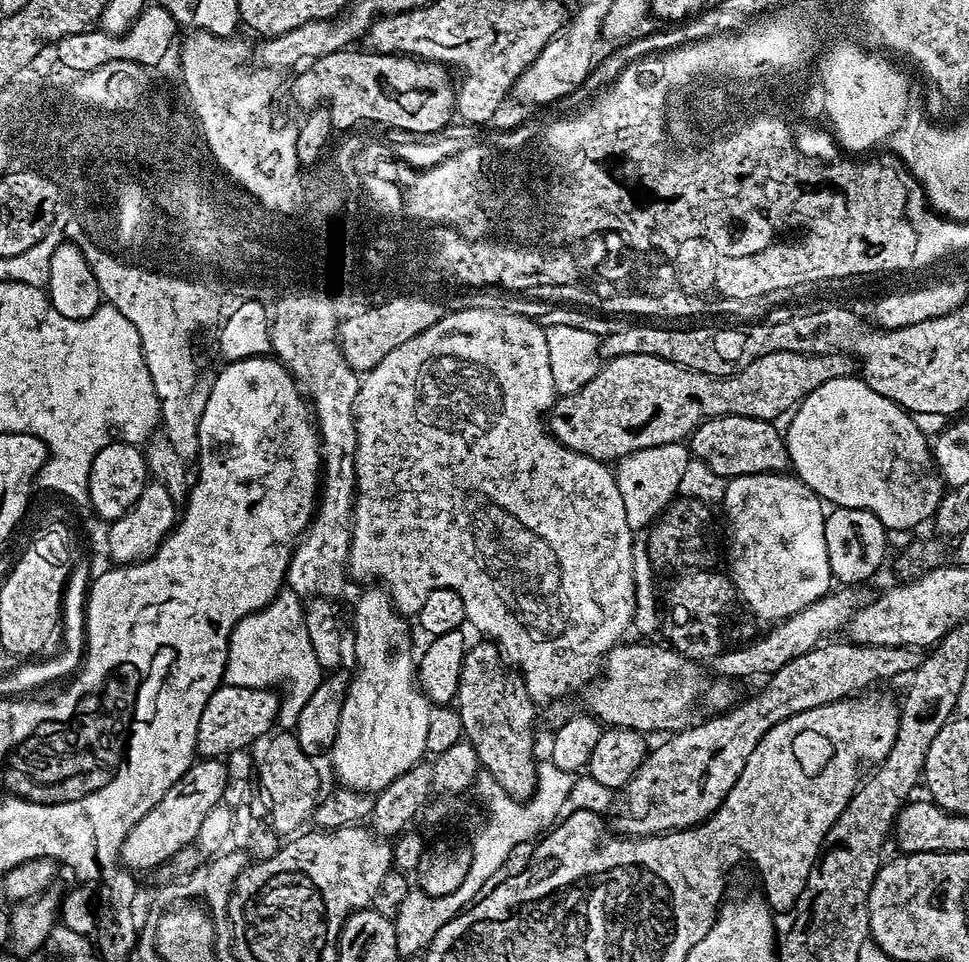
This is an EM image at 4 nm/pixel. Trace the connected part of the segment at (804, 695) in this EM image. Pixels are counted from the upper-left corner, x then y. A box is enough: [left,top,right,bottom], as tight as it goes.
[614,642,925,836]

